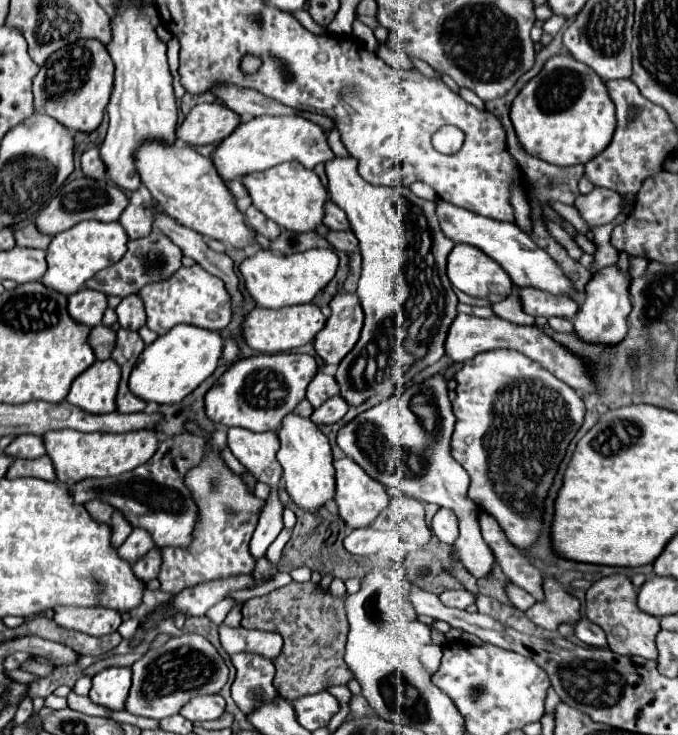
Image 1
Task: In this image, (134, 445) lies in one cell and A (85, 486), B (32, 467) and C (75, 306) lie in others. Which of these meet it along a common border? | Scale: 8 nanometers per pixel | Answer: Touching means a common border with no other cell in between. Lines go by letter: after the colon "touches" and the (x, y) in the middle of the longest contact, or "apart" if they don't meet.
A: touches (121, 472)
B: touches (53, 466)
C: apart

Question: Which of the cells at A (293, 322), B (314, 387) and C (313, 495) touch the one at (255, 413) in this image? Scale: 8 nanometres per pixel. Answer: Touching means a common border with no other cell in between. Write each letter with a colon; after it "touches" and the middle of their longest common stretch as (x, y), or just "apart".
A: touches (275, 353)
B: touches (308, 384)
C: touches (282, 420)

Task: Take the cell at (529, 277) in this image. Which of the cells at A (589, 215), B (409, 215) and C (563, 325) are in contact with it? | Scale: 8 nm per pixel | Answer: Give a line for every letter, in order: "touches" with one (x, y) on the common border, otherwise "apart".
A: apart
B: touches (440, 225)
C: apart

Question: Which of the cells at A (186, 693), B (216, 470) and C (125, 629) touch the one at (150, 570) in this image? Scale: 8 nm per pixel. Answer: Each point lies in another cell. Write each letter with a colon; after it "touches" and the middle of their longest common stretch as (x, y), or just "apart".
A: apart
B: touches (160, 562)
C: apart

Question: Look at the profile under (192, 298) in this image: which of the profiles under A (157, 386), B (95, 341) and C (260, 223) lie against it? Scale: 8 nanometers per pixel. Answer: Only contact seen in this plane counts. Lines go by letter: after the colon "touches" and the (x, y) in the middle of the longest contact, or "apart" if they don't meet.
A: touches (194, 326)
B: apart
C: apart

